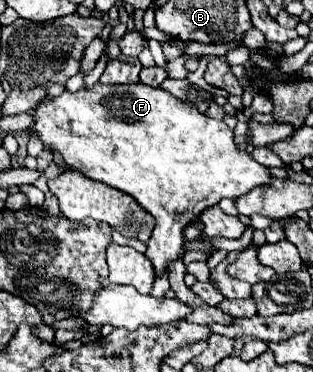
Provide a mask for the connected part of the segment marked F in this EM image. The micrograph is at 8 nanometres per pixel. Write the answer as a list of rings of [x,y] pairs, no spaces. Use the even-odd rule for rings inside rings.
[[[95,83],[89,89],[79,89],[75,93],[63,91],[59,97],[43,99],[33,111],[29,111],[29,115],[33,117],[29,133],[35,135],[43,147],[47,147],[51,153],[59,151],[65,163],[85,177],[107,183],[131,195],[155,217],[155,229],[147,243],[145,255],[151,259],[157,277],[167,273],[167,265],[171,261],[183,257],[183,225],[187,225],[187,221],[193,221],[203,209],[217,205],[219,199],[241,197],[255,185],[265,185],[271,179],[267,167],[257,163],[247,151],[237,149],[233,131],[223,121],[209,119],[197,109],[187,107],[161,87],[149,87],[143,83]]]

